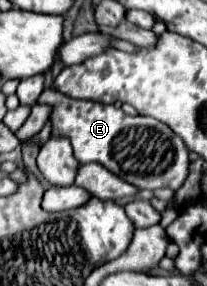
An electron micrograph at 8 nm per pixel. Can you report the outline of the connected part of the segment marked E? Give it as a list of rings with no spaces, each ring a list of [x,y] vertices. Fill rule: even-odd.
[[[53,88],[43,90],[37,102],[51,106],[51,136],[69,138],[73,156],[81,164],[97,162],[125,182],[147,190],[179,190],[187,180],[189,150],[185,150],[185,142],[181,142],[181,138],[163,122],[157,122],[149,116],[127,116],[121,108],[115,106],[75,100]]]

